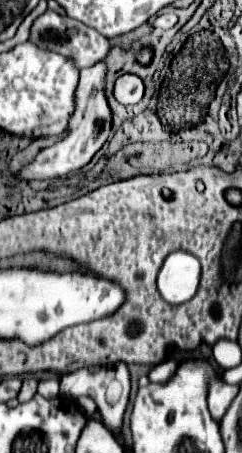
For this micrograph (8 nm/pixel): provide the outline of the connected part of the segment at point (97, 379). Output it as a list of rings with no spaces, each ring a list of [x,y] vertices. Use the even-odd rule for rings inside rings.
[[[117,364],[113,368],[81,368],[81,370],[75,370],[71,374],[63,374],[61,376],[61,394],[65,398],[79,398],[79,396],[89,396],[95,400],[97,404],[97,410],[101,412],[103,416],[103,422],[107,426],[111,426],[115,432],[119,432],[121,428],[121,422],[123,422],[123,414],[125,414],[125,408],[127,408],[127,402],[129,402],[129,390],[131,390],[131,384],[129,384],[129,370],[127,370],[127,364]]]

